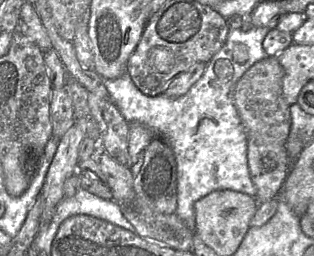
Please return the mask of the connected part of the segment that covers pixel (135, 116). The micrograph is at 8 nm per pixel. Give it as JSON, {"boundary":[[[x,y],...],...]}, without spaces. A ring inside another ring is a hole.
{"boundary":[[[252,27],[248,31],[230,28],[226,43],[207,63],[201,78],[187,93],[178,98],[143,94],[131,76],[124,72],[115,79],[104,80],[109,99],[128,123],[142,123],[155,131],[173,150],[177,164],[176,214],[195,233],[195,203],[217,190],[233,190],[256,198],[256,188],[250,178],[247,150],[248,137],[233,101],[238,80],[256,62],[268,57],[263,40],[270,29]],[[237,44],[244,44],[248,59],[238,63],[233,59]]]}

